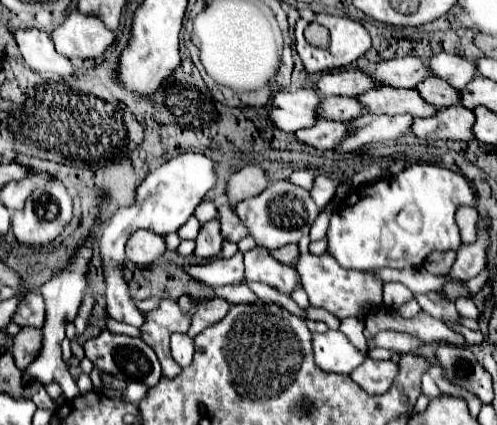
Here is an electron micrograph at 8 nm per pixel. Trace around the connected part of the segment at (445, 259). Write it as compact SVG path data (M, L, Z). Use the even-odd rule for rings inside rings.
M435 252L431 258L427 258L427 264L423 264L423 268L435 276L443 276L449 274L453 262L455 262L455 252Z

